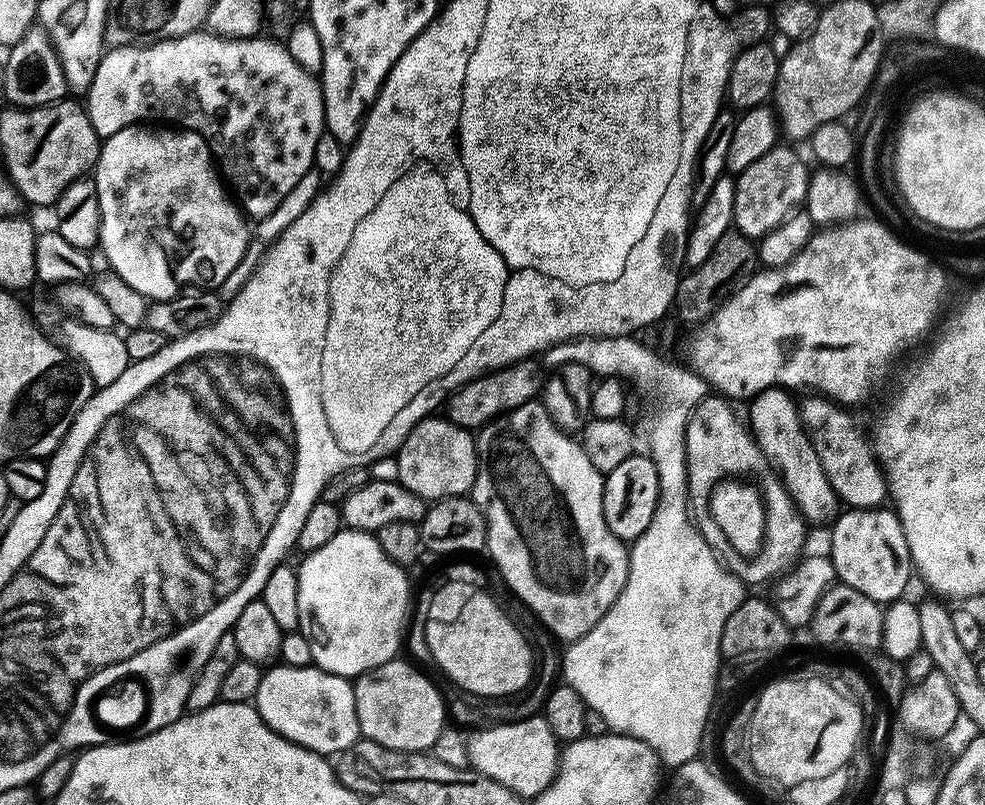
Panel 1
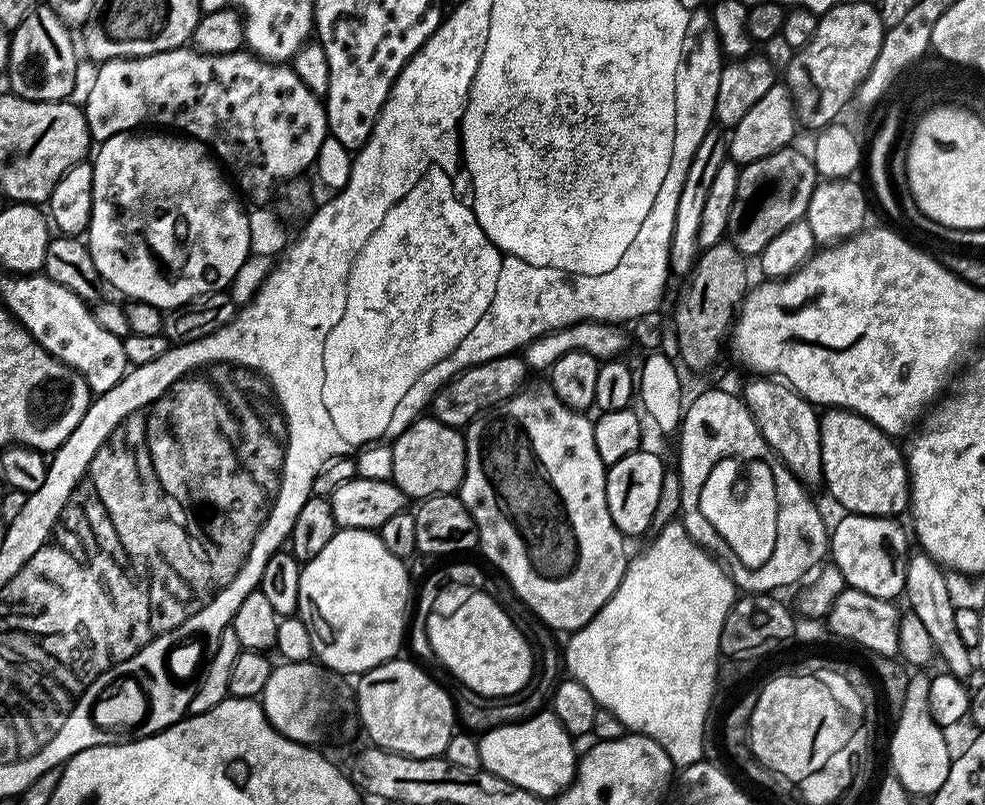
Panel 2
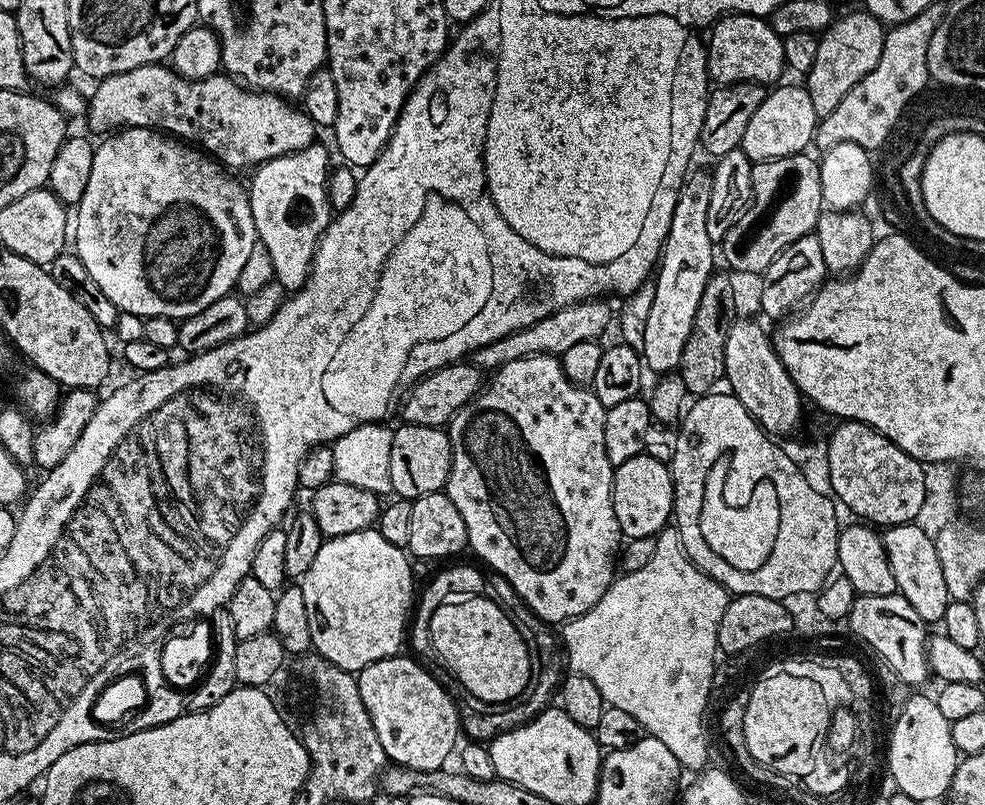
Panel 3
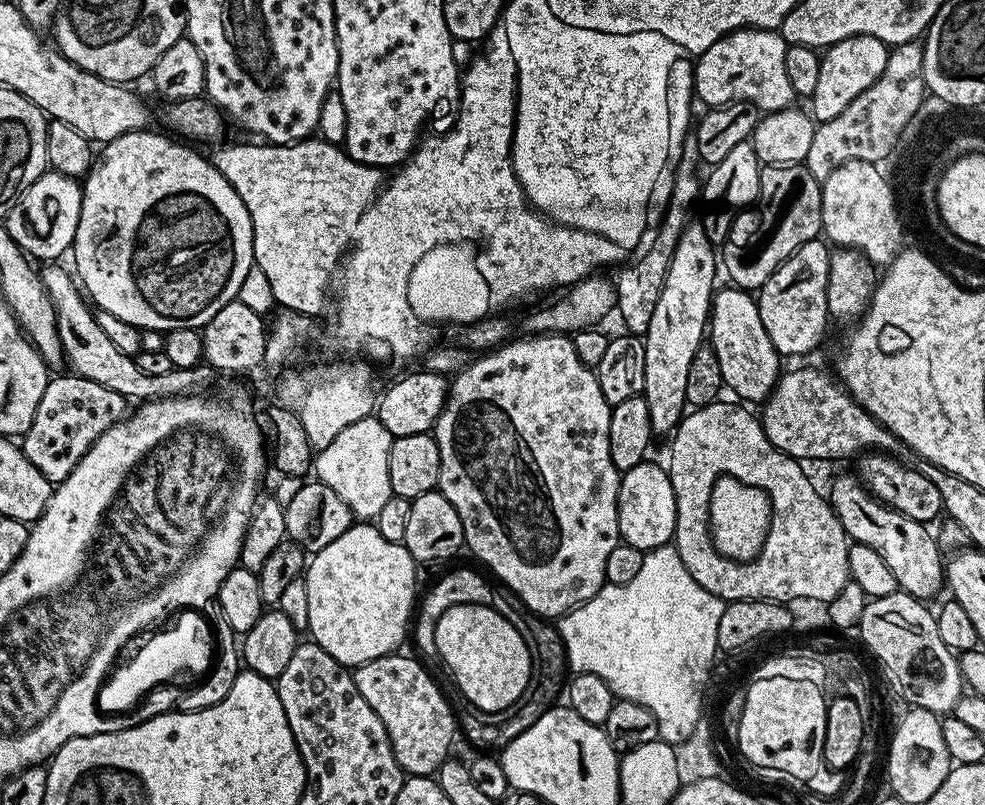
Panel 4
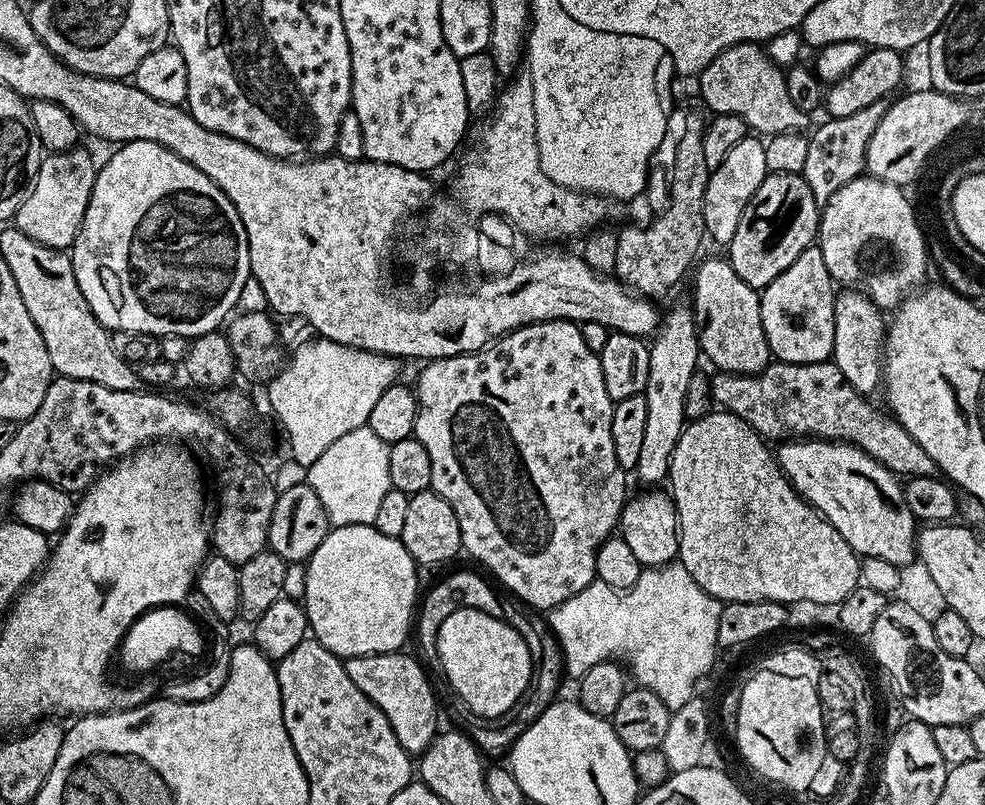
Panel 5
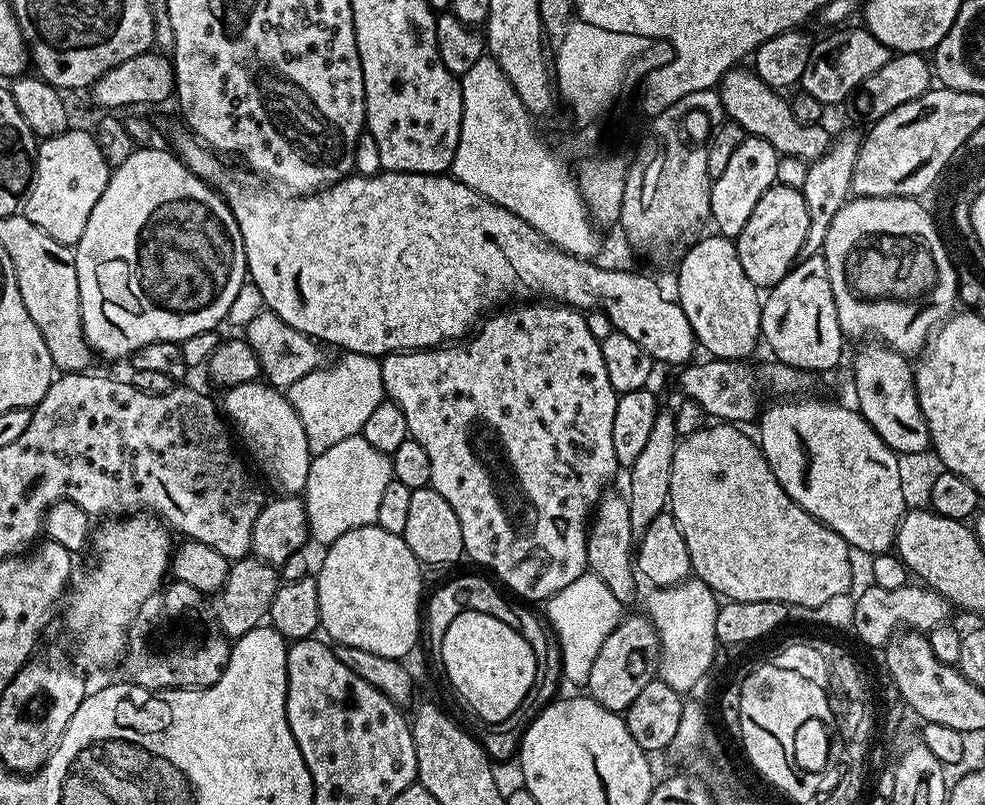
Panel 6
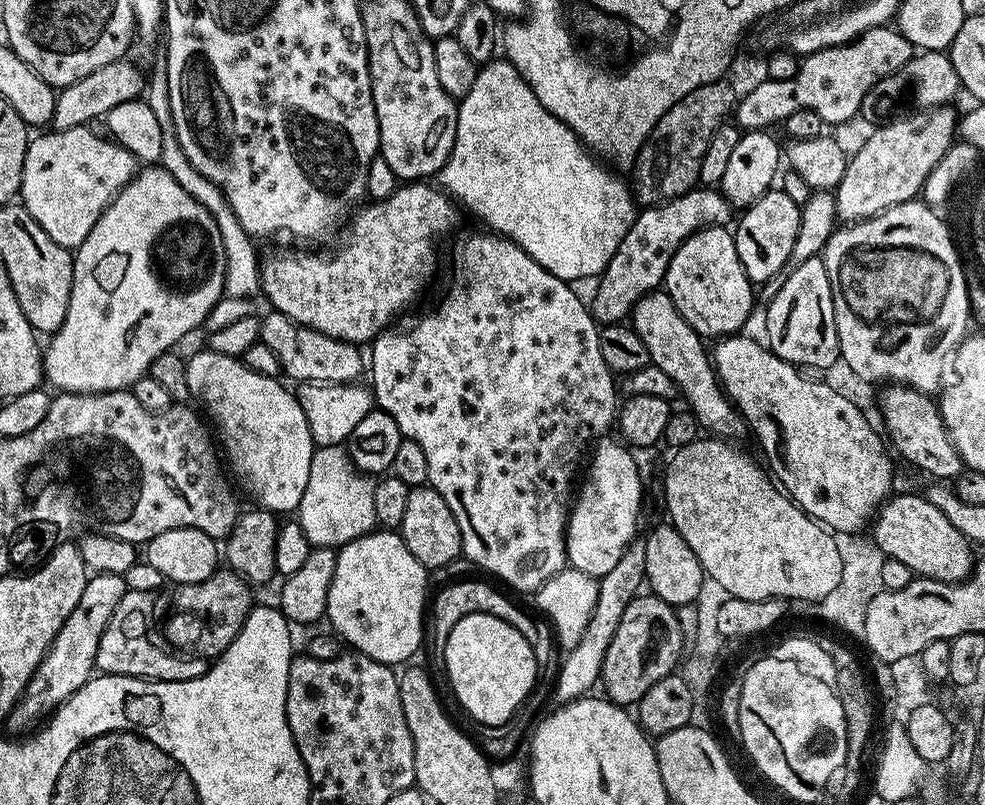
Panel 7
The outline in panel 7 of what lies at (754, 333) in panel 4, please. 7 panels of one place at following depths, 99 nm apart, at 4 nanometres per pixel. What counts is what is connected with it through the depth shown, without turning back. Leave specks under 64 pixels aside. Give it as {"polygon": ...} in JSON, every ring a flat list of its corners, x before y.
{"polygon":[[727,227,703,228,701,232,695,232,670,258,670,266,664,275,663,291,668,293,668,297,674,302,678,314,690,322,690,326,702,338,723,338,735,336,741,331,740,328,748,320,748,315,752,312,752,296,754,300,754,284,749,280,742,262,738,258,736,249,736,237]]}

